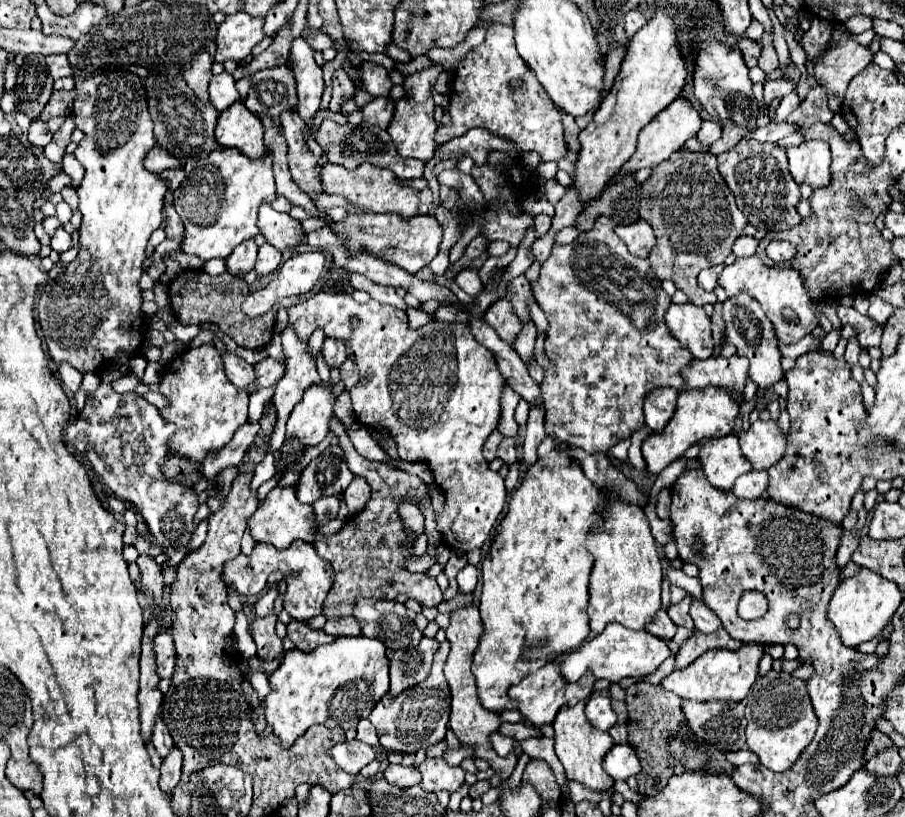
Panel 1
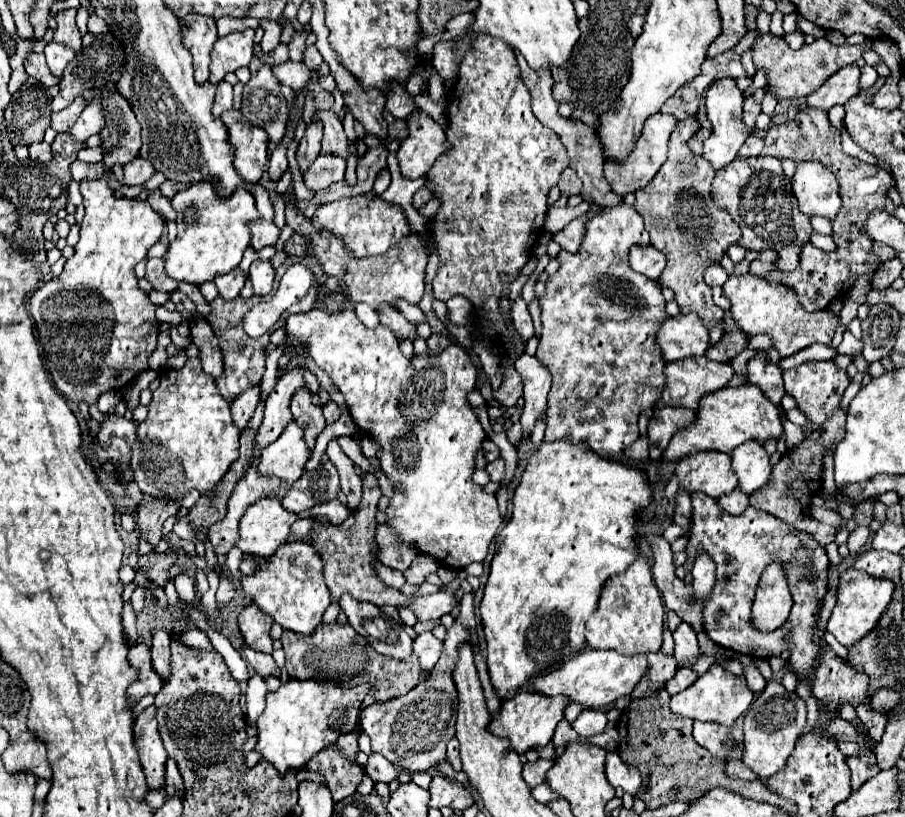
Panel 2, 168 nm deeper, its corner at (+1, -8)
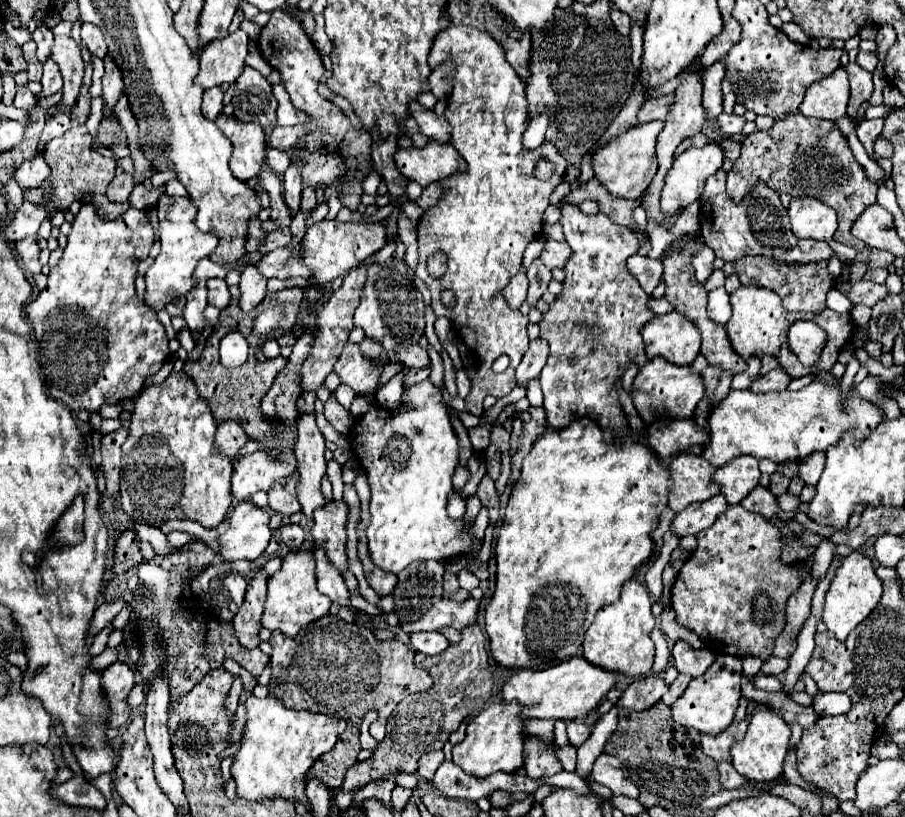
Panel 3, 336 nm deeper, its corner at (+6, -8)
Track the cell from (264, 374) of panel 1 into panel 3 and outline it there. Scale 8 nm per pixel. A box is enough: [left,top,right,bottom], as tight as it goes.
[214,422,248,460]

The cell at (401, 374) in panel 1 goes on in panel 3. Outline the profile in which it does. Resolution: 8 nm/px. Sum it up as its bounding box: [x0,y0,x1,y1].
[334,344,472,574]

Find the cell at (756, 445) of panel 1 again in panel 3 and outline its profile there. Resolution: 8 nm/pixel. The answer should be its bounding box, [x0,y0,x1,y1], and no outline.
[712,456,758,504]

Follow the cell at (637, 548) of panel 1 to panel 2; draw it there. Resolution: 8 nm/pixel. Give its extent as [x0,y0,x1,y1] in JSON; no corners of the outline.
[587,554,665,656]

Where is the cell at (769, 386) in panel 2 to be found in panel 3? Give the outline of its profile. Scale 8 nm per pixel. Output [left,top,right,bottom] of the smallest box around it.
[752,368,792,392]

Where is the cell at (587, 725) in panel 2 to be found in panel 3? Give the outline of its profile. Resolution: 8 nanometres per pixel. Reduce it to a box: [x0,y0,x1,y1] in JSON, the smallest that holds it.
[566,720,592,746]

